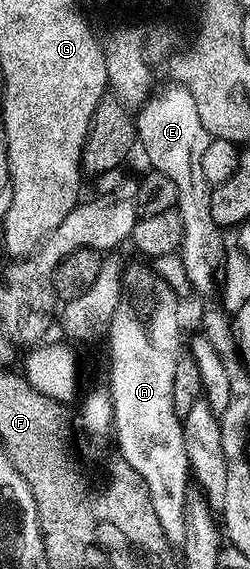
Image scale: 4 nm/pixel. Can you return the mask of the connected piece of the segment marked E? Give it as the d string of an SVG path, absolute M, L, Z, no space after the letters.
M175 83L167 84L161 89L153 88L148 100L139 106L135 114L136 136L139 148L144 148L144 153L152 164L151 168L166 175L166 179L170 179L174 182L174 187L178 187L175 210L182 219L182 243L178 254L190 285L196 289L204 289L215 281L217 284L224 260L222 229L214 223L214 215L210 211L213 186L206 183L206 174L202 171L202 155L206 152L206 147L210 147L213 138L209 137L206 127L202 127L194 95L190 95L186 87Z

